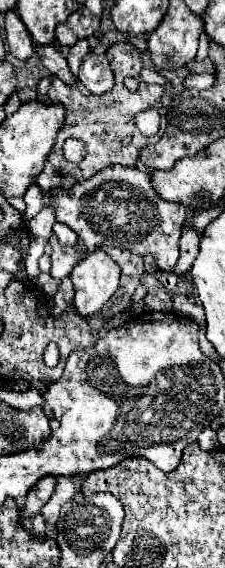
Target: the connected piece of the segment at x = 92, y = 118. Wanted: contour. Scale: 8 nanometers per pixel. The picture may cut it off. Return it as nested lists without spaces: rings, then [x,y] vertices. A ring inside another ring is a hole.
[[[117,42],[117,44],[111,44],[111,46],[109,46],[107,58],[109,58],[111,68],[113,68],[113,74],[115,74],[115,88],[113,88],[109,94],[95,96],[95,94],[91,94],[83,84],[77,84],[77,86],[73,86],[73,88],[69,88],[67,84],[63,84],[63,82],[61,82],[59,78],[55,78],[55,76],[53,76],[51,88],[49,88],[49,92],[47,92],[53,102],[63,104],[65,110],[67,110],[67,126],[59,132],[49,162],[51,162],[55,168],[59,168],[63,174],[73,174],[77,180],[87,180],[87,178],[91,178],[93,174],[97,174],[97,172],[101,172],[103,168],[109,168],[109,166],[113,166],[113,164],[135,166],[135,162],[137,162],[137,158],[139,158],[139,152],[141,152],[145,146],[155,144],[155,142],[163,136],[163,128],[165,128],[165,124],[167,124],[167,120],[161,118],[161,128],[159,128],[159,132],[157,132],[155,136],[151,136],[151,138],[149,138],[149,136],[143,136],[143,134],[137,130],[137,126],[135,126],[135,114],[139,114],[139,112],[143,112],[143,110],[155,106],[155,98],[153,98],[151,94],[157,96],[158,99],[163,95],[164,90],[161,86],[156,84],[147,85],[145,82],[139,82],[139,90],[137,90],[137,92],[129,92],[129,90],[123,86],[123,78],[127,78],[127,76],[139,78],[141,68],[153,68],[153,70],[157,70],[157,68],[153,66],[149,54],[147,54],[147,52],[139,52],[139,50],[133,48],[133,44],[129,44],[129,42]],[[67,138],[79,138],[79,140],[85,142],[85,146],[87,146],[87,156],[83,158],[83,162],[71,164],[71,162],[67,162],[67,160],[63,158],[63,142],[65,142]]]

